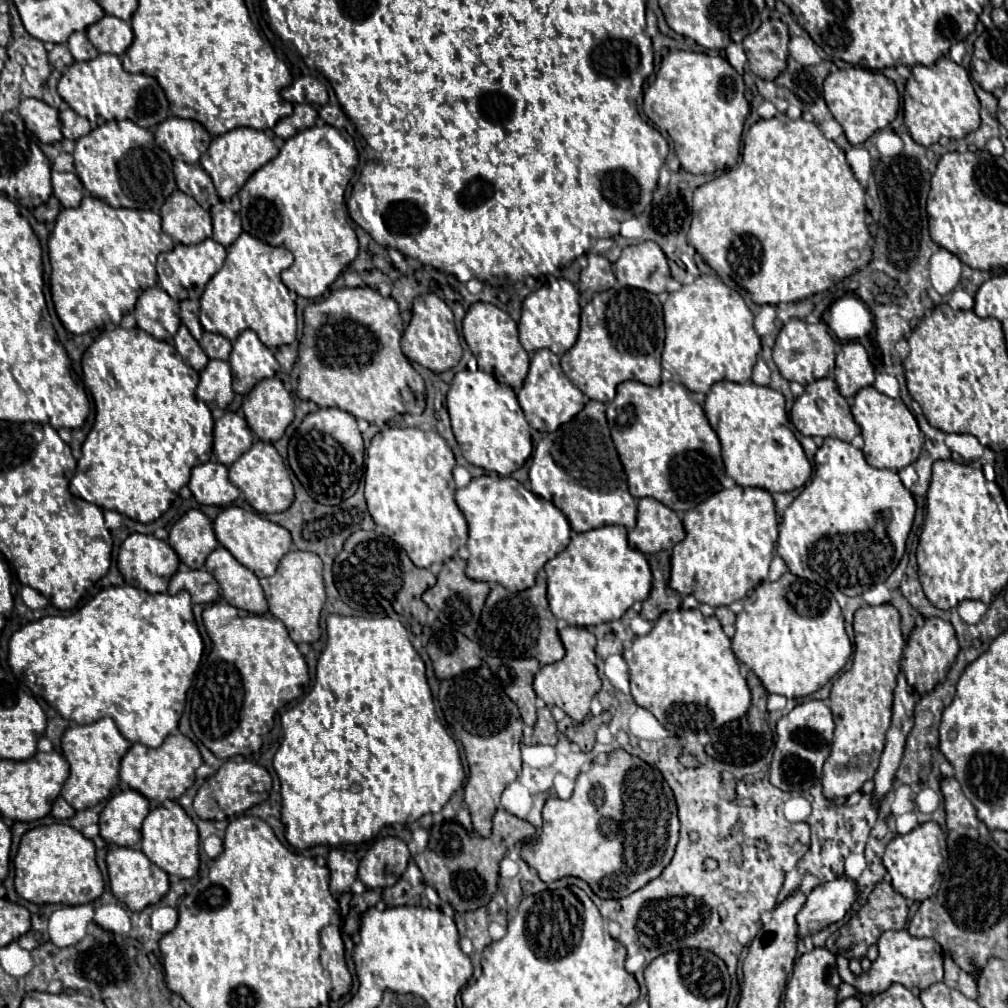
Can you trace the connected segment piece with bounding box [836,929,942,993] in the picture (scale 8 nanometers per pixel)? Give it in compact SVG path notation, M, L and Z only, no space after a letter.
M906 929L900 931L884 931L884 935L878 939L878 959L872 963L870 973L864 973L862 977L856 977L848 969L848 961L844 957L838 957L838 973L844 983L850 983L858 987L860 993L880 993L886 991L892 983L900 983L906 989L918 987L928 989L932 983L942 981L942 953L940 945L932 937L914 937Z

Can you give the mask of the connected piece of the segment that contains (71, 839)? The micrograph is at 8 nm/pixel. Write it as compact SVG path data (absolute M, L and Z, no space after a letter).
M64 823L30 829L20 841L14 867L18 895L36 905L62 903L66 907L76 907L92 903L104 893L104 879L96 865L94 843L78 829Z

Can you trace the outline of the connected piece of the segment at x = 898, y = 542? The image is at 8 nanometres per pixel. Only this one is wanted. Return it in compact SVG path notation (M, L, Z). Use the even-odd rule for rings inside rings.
M826 437L824 445L816 451L814 465L814 477L782 515L776 551L794 575L820 583L832 593L840 591L848 597L862 595L876 583L886 581L900 563L908 533L912 529L916 501L902 485L898 473L868 465L864 453L846 441Z

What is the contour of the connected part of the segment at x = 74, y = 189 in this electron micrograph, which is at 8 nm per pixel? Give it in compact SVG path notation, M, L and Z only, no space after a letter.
M52 173L52 187L54 197L62 203L62 207L78 207L82 197L86 195L84 185L74 173Z

